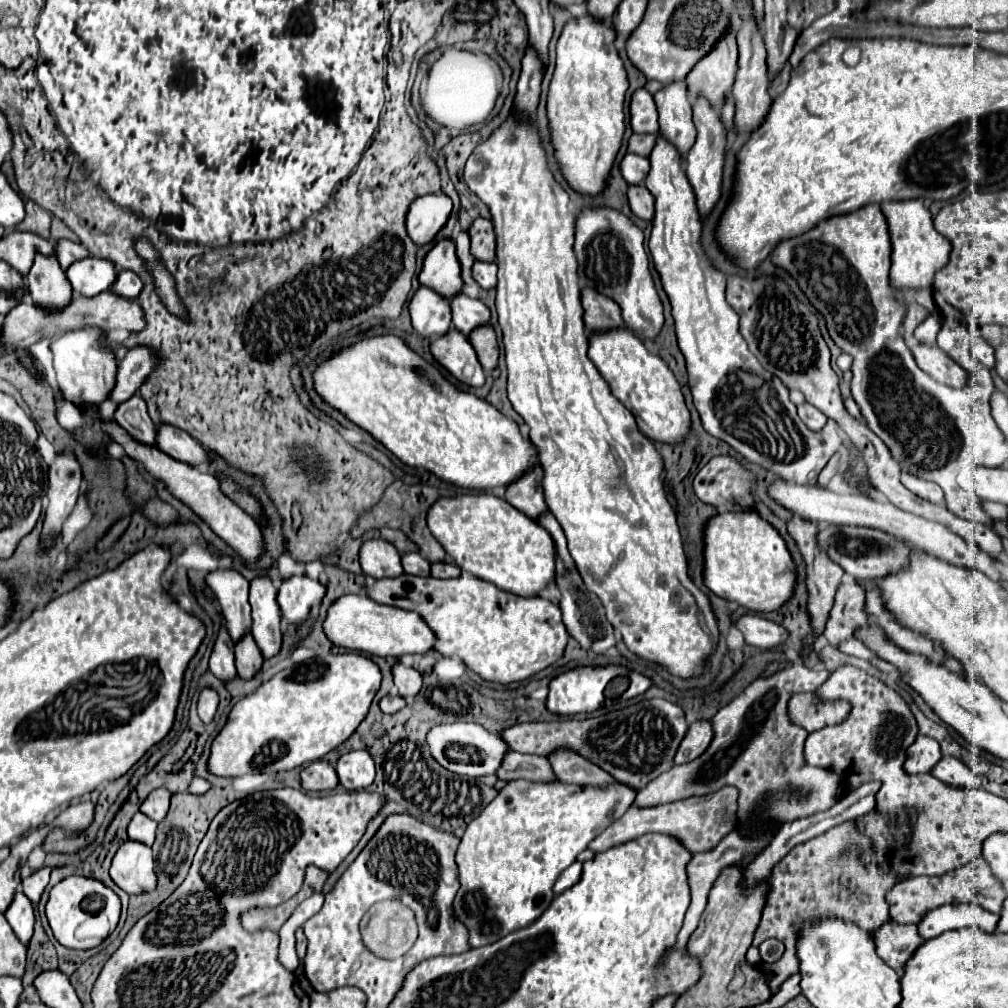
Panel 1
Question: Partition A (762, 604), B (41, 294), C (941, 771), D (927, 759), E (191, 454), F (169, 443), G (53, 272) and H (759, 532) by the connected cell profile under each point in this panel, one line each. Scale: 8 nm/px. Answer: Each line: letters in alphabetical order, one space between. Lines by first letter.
A H
B G
C
D
E F

